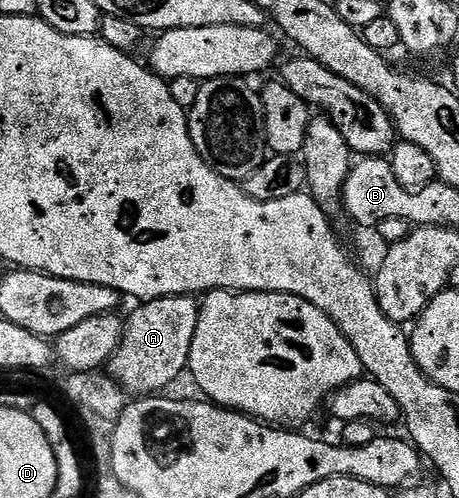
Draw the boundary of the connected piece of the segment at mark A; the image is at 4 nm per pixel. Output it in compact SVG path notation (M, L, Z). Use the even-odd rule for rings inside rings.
M194 295L189 296L166 296L165 298L157 298L156 300L149 300L138 305L139 308L135 313L130 317L126 317L124 326L123 326L123 337L121 338L121 346L113 354L113 358L108 360L105 368L106 371L111 371L111 376L116 380L118 387L122 389L124 393L130 394L135 398L142 398L145 396L154 396L156 394L162 393L164 390L167 390L167 387L178 378L179 375L186 373L188 371L187 363L189 362L189 350L193 350L193 334L197 334L197 318L199 317L199 306L200 301L196 299Z

